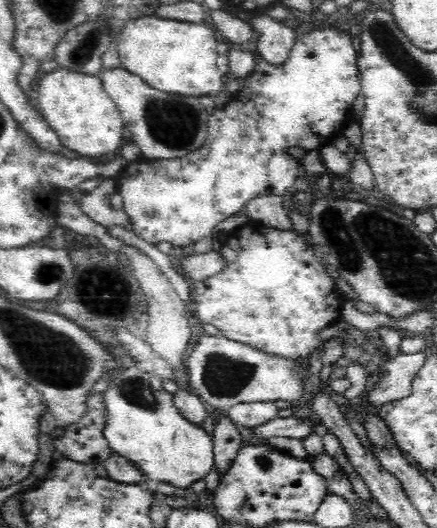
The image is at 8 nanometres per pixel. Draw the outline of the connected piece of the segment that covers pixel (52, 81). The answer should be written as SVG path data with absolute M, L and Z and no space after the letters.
M65 67L56 68L46 73L38 81L37 103L43 118L58 134L61 144L77 151L80 156L100 156L105 153L119 153L125 139L125 123L115 103L107 96L98 75L88 75L78 71L70 71Z

